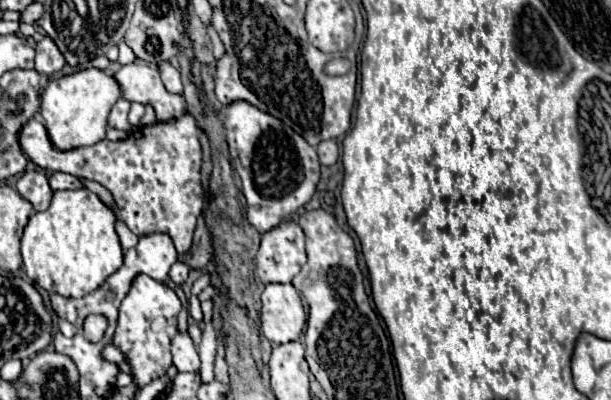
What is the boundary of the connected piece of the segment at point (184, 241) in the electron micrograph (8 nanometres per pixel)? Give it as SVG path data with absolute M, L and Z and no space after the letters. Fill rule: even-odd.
M190 114L172 122L156 122L142 128L140 134L134 132L120 142L100 140L98 144L72 148L68 152L52 148L44 124L34 118L20 130L20 146L24 154L44 170L68 172L78 178L96 180L108 188L118 204L120 220L124 220L136 236L168 232L178 254L190 250L196 220L204 204L200 184L202 150L198 142L198 126Z

